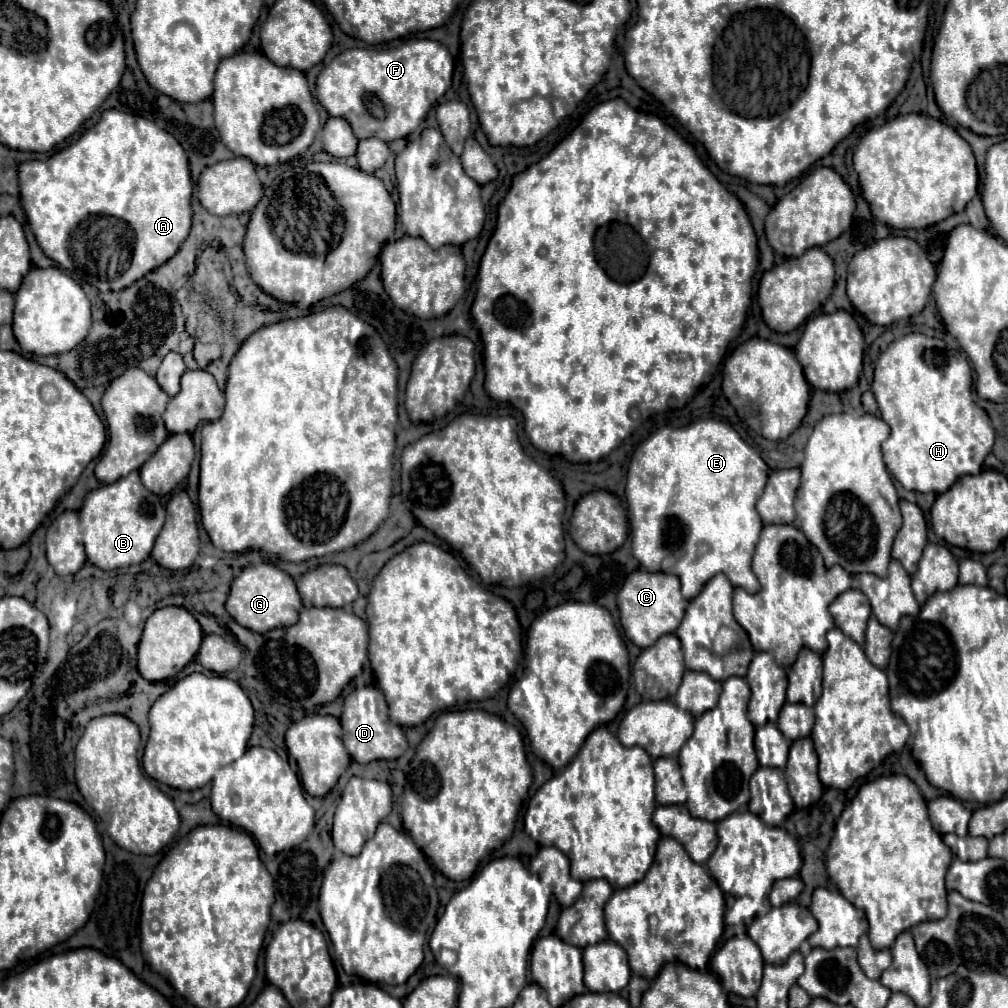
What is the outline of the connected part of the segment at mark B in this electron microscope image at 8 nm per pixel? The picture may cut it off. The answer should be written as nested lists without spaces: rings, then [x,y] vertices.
[[[138,470],[130,472],[128,476],[112,484],[102,484],[86,496],[84,506],[80,508],[80,522],[88,562],[102,570],[116,570],[140,564],[150,556],[156,536],[164,526],[164,518],[164,506],[160,504],[156,494],[144,488]]]

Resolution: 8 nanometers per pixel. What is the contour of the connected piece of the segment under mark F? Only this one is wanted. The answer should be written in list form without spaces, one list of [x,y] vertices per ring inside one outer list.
[[[412,38],[398,48],[352,48],[338,54],[316,80],[316,98],[330,116],[348,120],[356,136],[378,136],[384,142],[406,138],[452,84],[453,59],[446,46]]]

